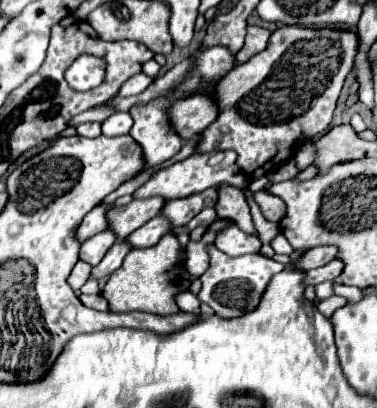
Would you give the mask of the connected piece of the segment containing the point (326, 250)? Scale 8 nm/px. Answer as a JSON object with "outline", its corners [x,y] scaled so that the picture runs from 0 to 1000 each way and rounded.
{"outline":[[[841,603],[830,613],[804,618],[804,627],[788,642],[777,642],[777,657],[814,667],[825,657],[846,657],[846,652],[878,642],[889,632],[889,623],[894,623],[894,608],[883,608],[883,603]]]}

